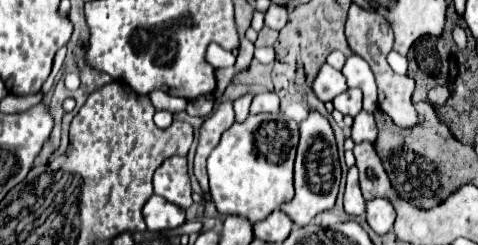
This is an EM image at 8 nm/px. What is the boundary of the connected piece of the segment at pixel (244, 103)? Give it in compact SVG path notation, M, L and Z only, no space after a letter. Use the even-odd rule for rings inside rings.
M246 93L246 95L242 95L242 97L238 97L234 101L234 111L236 111L236 121L238 123L242 123L250 115L250 103L252 103L252 99L254 99L254 93Z

